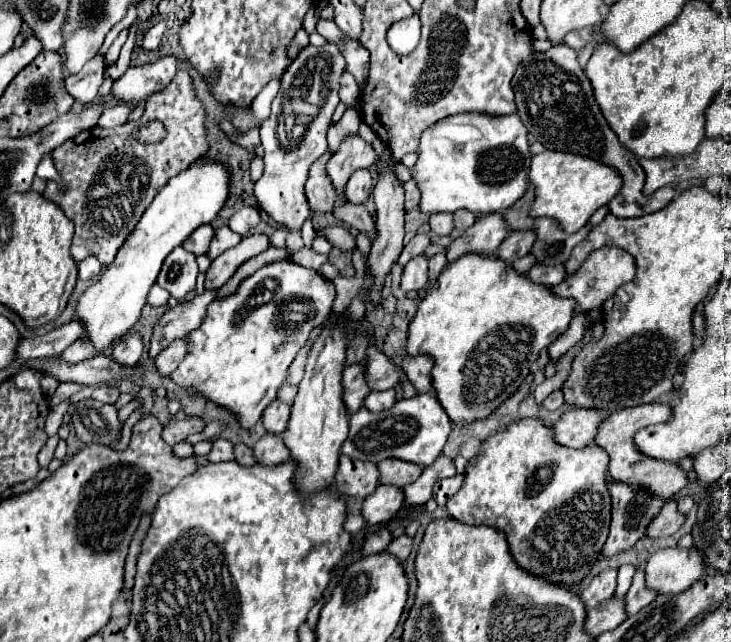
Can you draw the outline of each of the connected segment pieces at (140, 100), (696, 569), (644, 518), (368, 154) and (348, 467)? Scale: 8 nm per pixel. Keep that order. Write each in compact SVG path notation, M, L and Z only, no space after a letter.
M163 56L161 60L145 66L131 66L121 78L113 82L111 98L129 104L143 106L145 100L161 92L177 72L175 56Z
M665 548L655 552L645 566L647 588L657 594L681 594L705 572L701 554L695 548Z
M609 484L611 494L611 530L603 546L603 556L611 558L623 550L629 550L641 540L641 530L661 510L665 500L653 500L645 492L625 488L625 484Z
M349 136L339 150L327 162L327 174L333 182L337 196L341 198L349 176L359 168L371 168L375 162L375 150L361 136Z
M341 456L341 464L335 476L335 490L339 494L365 498L377 486L377 466L373 462L361 462Z

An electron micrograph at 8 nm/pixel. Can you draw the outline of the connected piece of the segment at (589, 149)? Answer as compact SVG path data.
M557 44L551 46L547 52L535 52L525 58L513 74L511 88L515 92L517 116L525 124L527 132L547 150L587 156L617 170L623 180L623 188L607 204L609 214L617 218L637 218L657 212L673 200L675 190L671 186L659 188L653 196L643 194L645 174L639 166L639 160L631 152L625 152L625 148L621 148L615 132L601 116L601 110L593 100L593 88L577 62L577 52L573 52L569 46Z

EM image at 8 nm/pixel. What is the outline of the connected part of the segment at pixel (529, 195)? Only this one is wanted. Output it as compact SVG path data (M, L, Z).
M527 188L527 192L503 212L509 230L531 230L533 220L529 220L529 200L533 200L533 188Z

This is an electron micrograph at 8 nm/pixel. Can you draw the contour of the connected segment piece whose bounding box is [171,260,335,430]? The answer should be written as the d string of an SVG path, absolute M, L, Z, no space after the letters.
M291 260L267 264L245 278L233 296L209 304L201 326L187 336L187 356L171 380L193 398L199 396L229 410L241 428L249 430L277 398L277 390L285 384L289 366L311 330L329 318L333 300L333 282L317 270Z

